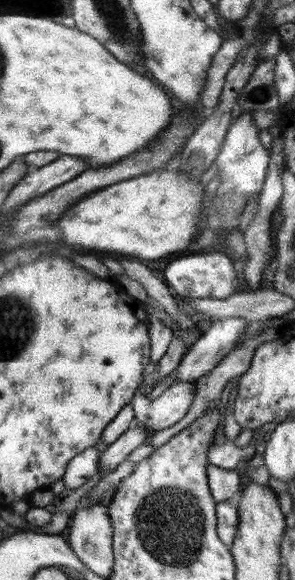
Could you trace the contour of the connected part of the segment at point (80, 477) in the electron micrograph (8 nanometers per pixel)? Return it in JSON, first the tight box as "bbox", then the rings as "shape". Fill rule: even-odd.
{"bbox":[62,446,100,489],"shape":[[[91,446],[74,456],[66,466],[62,481],[68,488],[77,489],[87,482],[88,478],[99,472],[100,454],[95,447]]]}

